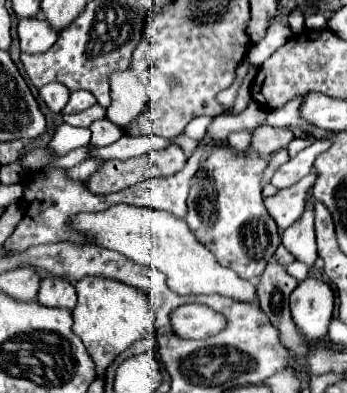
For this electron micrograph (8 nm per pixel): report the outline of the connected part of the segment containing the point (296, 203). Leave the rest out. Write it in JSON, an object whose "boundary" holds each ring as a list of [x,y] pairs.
{"boundary":[[[310,173],[302,181],[298,181],[296,185],[288,187],[288,189],[280,189],[276,195],[264,199],[266,211],[276,221],[280,231],[290,227],[302,215],[304,203],[308,199],[310,187],[314,185],[314,179],[316,179],[316,175]]]}

